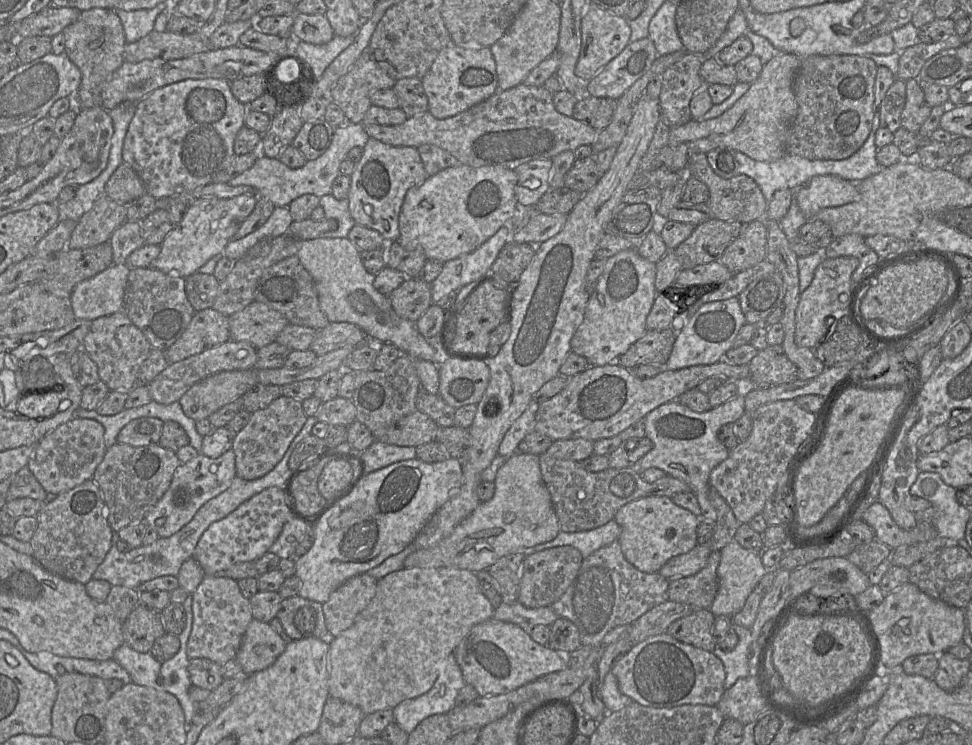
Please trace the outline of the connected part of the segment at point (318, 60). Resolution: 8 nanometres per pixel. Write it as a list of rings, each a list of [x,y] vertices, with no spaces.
[[[335,35],[325,44],[312,44],[292,38],[292,54],[313,70],[316,79],[320,78],[326,67],[353,41],[355,35]]]

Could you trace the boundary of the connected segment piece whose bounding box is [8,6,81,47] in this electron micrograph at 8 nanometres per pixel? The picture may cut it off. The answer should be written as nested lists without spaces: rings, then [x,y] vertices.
[[[48,6],[36,14],[9,24],[15,27],[15,37],[8,42],[18,47],[18,43],[27,37],[52,37],[62,33],[63,29],[78,19],[80,13],[76,8]]]

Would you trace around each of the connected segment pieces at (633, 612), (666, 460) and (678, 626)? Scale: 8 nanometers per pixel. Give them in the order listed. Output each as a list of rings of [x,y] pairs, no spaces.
[[[616,540],[583,559],[576,579],[551,608],[560,618],[571,621],[578,628],[581,646],[600,646],[604,636],[612,629],[631,624],[651,608],[669,600],[668,586],[669,580],[659,572],[642,572],[630,564]]]
[[[743,391],[705,412],[694,412],[678,400],[658,406],[645,416],[645,436],[652,441],[653,447],[633,466],[634,471],[641,474],[646,469],[655,467],[682,480],[695,494],[704,519],[716,521],[716,510],[709,500],[709,476],[711,471],[728,457],[730,451],[719,441],[717,433],[724,424],[734,423],[744,413]]]
[[[710,609],[694,610],[672,622],[666,633],[683,643],[712,652],[717,645],[712,636],[715,618]]]

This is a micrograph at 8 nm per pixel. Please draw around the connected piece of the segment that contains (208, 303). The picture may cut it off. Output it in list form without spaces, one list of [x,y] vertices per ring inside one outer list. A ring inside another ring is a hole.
[[[194,273],[185,280],[187,298],[195,311],[211,308],[218,294],[220,282],[213,274]]]

